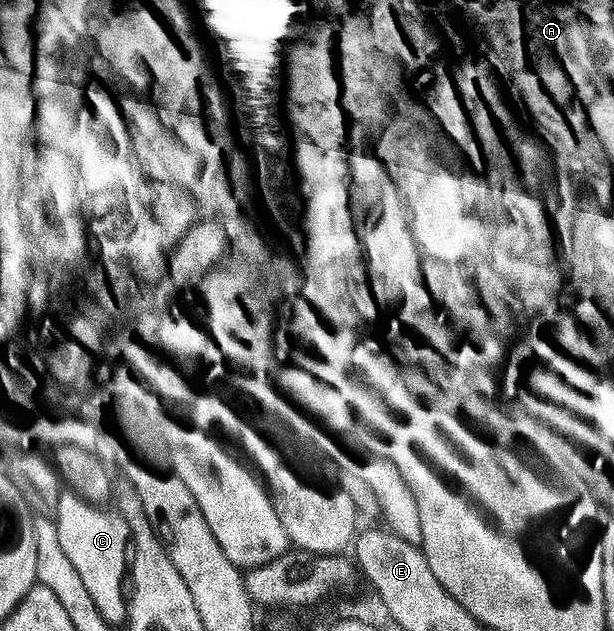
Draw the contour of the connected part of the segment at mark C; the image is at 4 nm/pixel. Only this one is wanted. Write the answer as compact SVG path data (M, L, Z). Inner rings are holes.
M70 492L60 493L54 503L53 521L57 528L57 540L69 556L69 564L77 568L77 576L81 576L81 584L97 600L103 600L107 594L107 586L124 585L129 574L129 535L127 522L122 514L102 510L102 505L87 502Z

